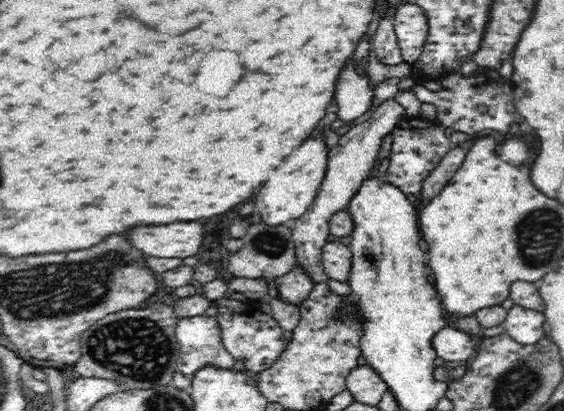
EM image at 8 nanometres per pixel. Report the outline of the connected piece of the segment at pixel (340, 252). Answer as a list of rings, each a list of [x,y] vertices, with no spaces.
[[[329,241],[321,247],[321,252],[321,266],[328,277],[347,281],[352,263],[350,248],[340,242]]]

